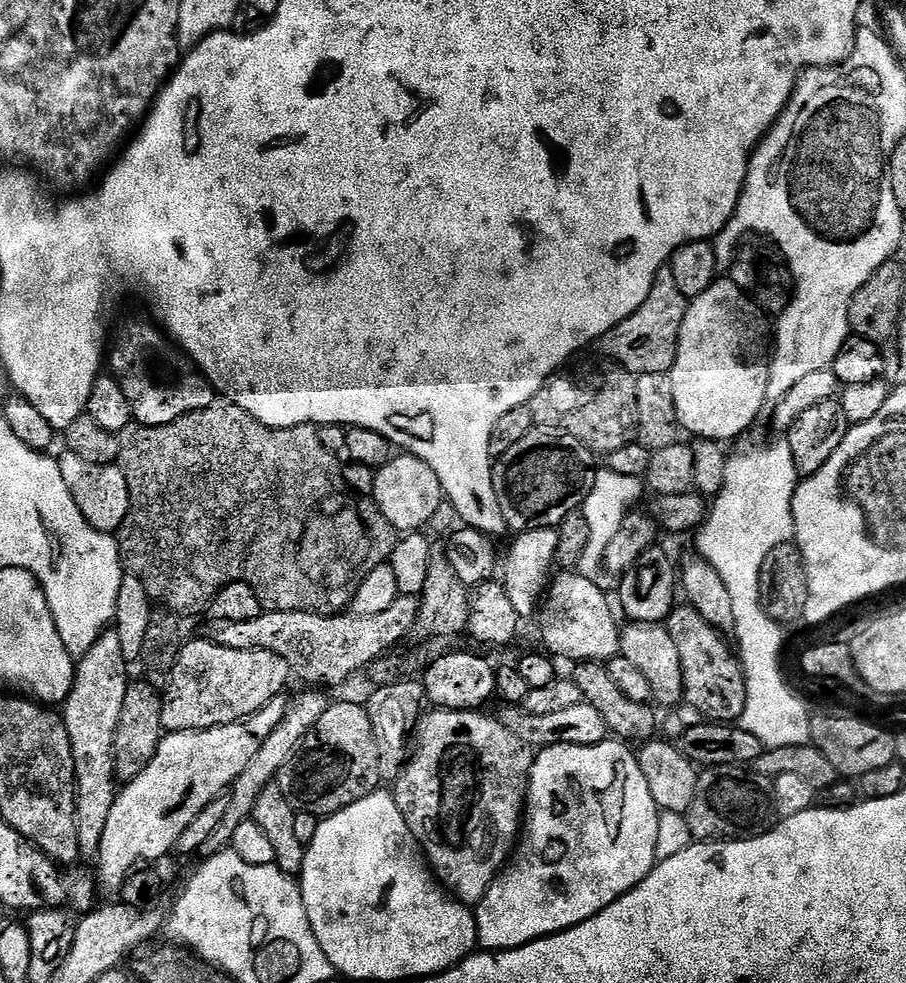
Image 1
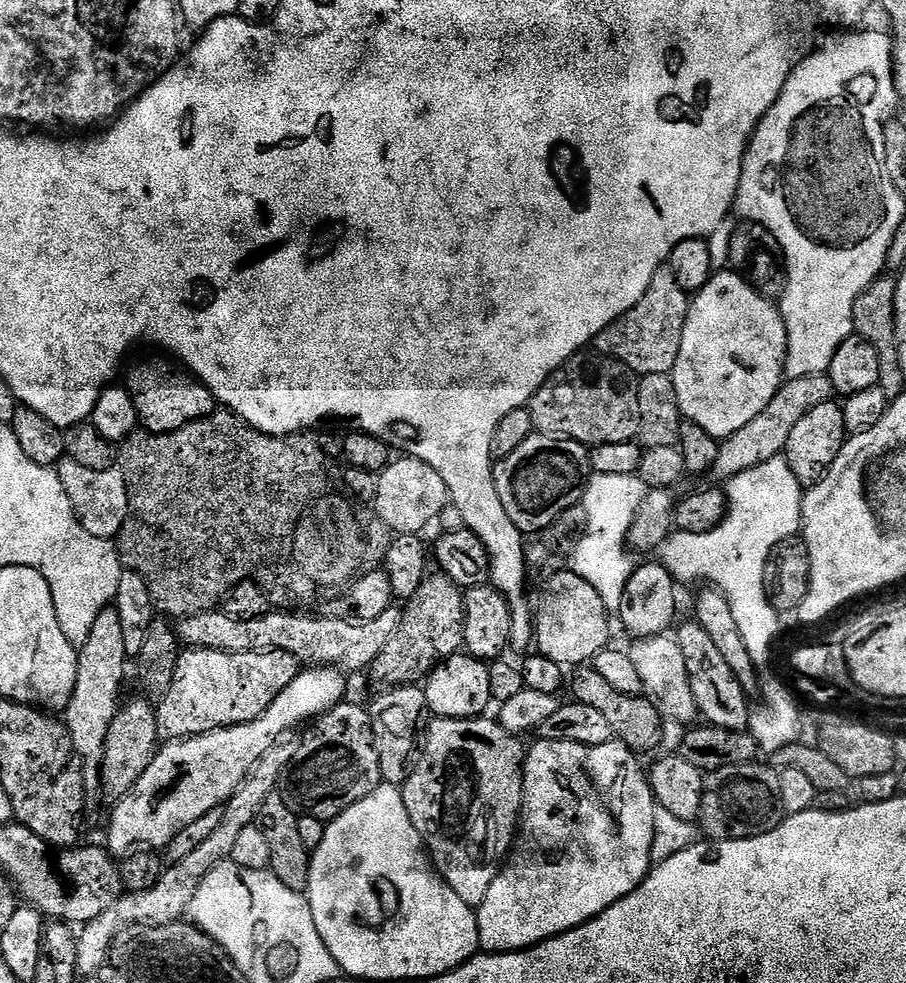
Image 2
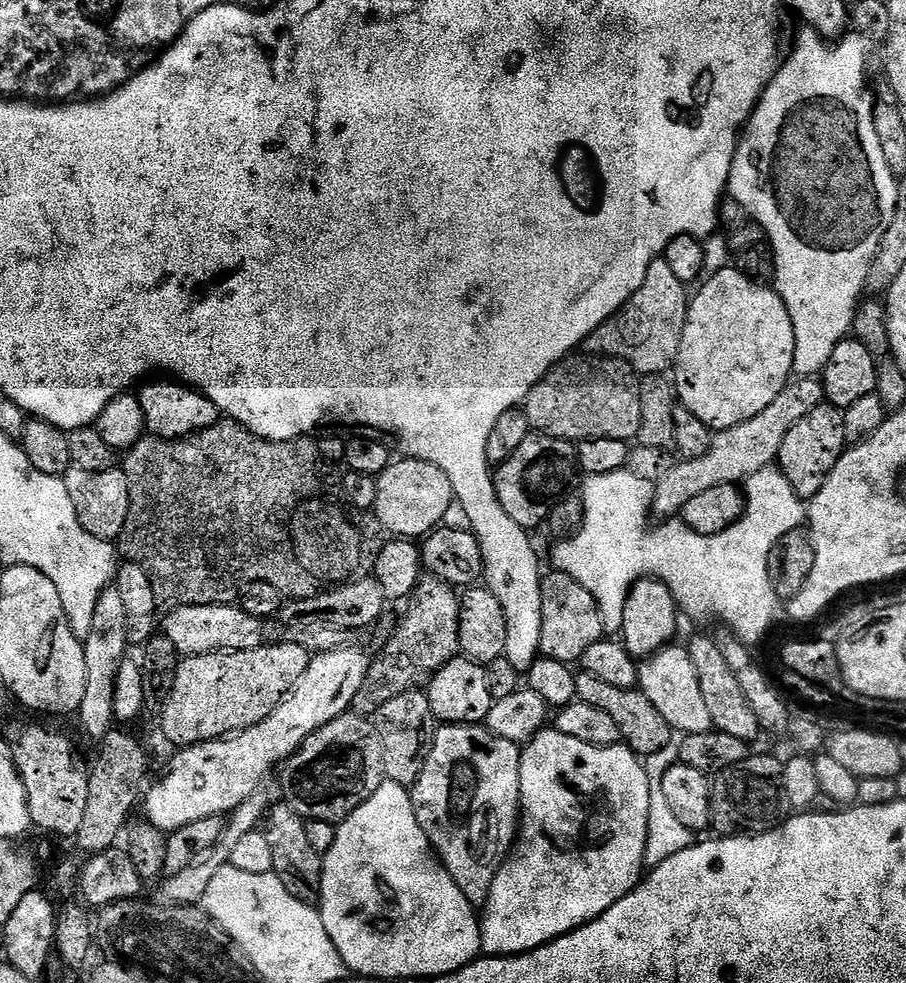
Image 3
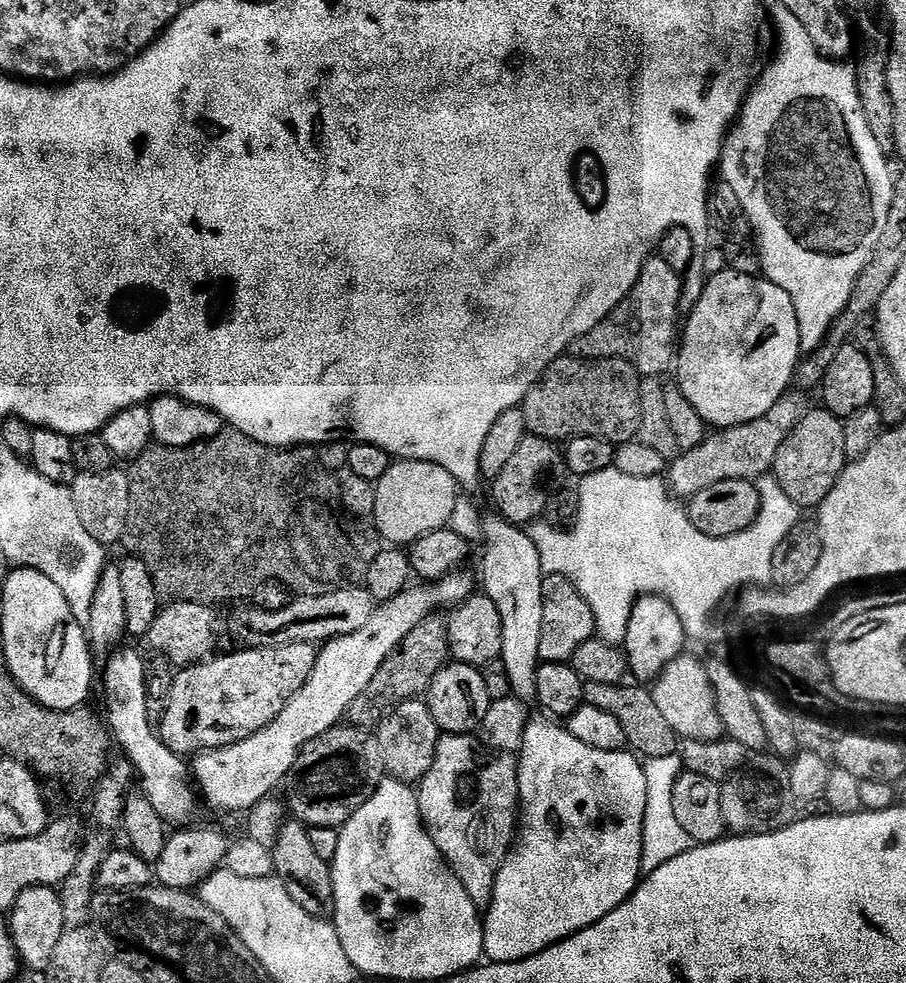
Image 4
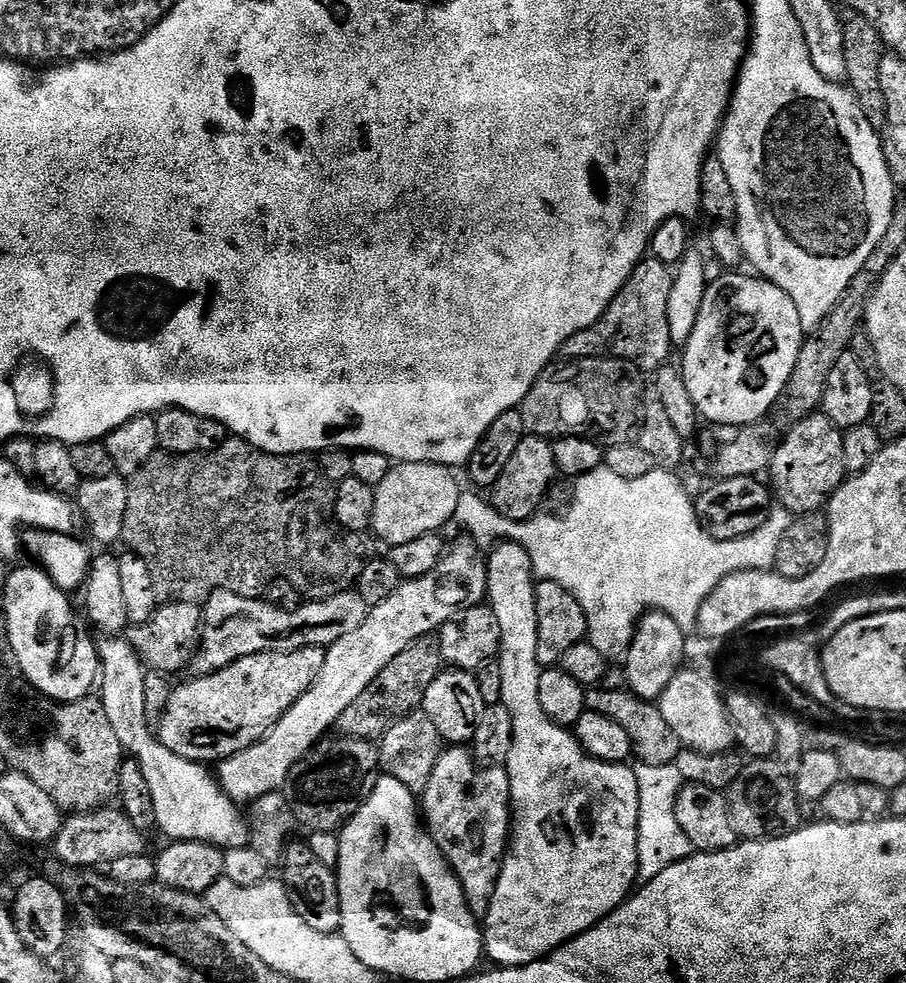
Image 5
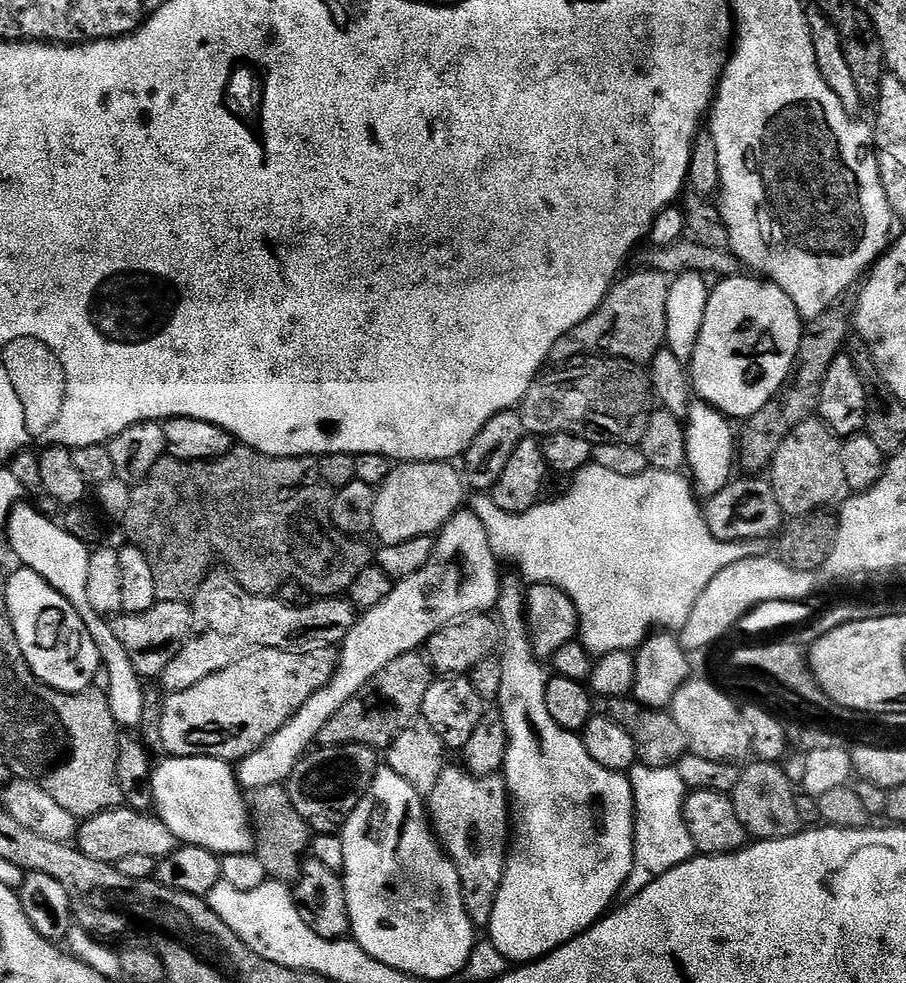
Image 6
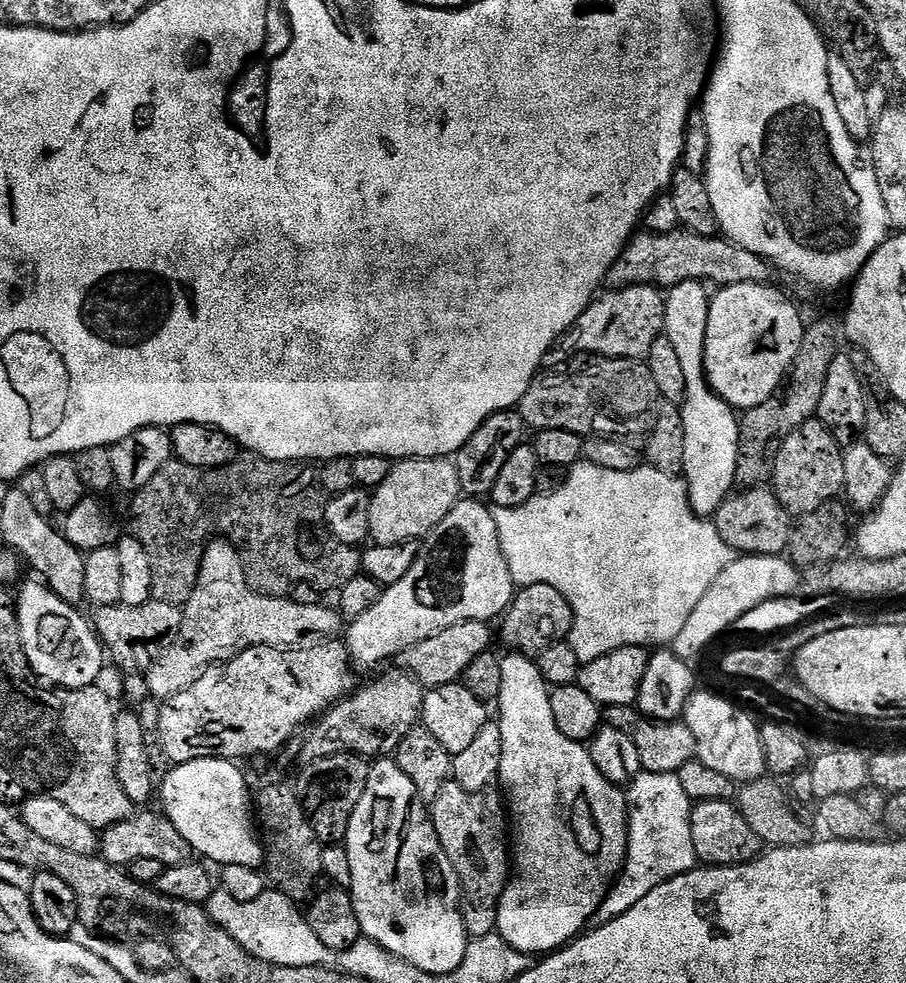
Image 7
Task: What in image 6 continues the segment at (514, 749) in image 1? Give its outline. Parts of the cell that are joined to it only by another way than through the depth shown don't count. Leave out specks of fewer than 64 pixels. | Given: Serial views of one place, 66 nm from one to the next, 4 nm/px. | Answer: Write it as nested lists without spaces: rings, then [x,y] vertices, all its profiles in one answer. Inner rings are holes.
[[[460,766],[445,767],[442,778],[438,778],[438,786],[434,786],[431,796],[427,797],[426,807],[433,833],[439,840],[440,847],[451,858],[452,867],[460,879],[466,914],[472,919],[473,925],[487,926],[494,914],[494,902],[504,877],[506,857],[510,851],[510,797],[503,775],[476,777]]]

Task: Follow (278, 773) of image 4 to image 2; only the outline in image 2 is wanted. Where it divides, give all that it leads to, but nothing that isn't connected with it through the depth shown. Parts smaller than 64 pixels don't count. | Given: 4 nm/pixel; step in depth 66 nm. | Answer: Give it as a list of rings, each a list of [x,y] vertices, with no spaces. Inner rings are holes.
[[[305,667],[258,718],[165,743],[134,788],[115,801],[116,809],[108,824],[108,851],[113,857],[124,858],[137,846],[163,849],[190,822],[227,804],[266,750],[273,748],[291,728],[307,725],[345,699],[344,680],[345,673],[338,668]]]

